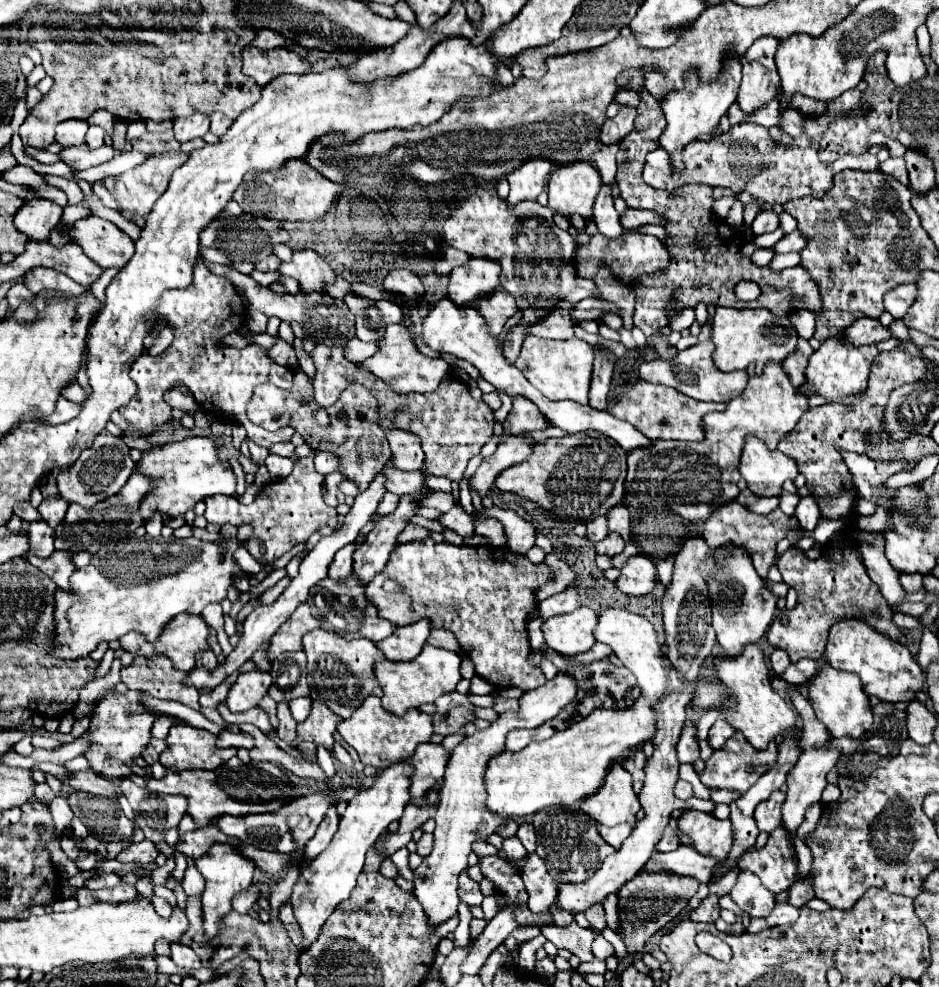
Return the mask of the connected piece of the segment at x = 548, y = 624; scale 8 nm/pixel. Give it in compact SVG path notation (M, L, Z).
M576 608L574 612L568 614L558 614L550 616L542 624L544 640L546 644L564 654L564 656L576 656L580 652L590 650L596 640L594 640L594 628L598 624L598 616L590 608Z

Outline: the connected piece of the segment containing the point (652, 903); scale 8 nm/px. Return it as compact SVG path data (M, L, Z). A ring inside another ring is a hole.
M642 872L628 880L618 892L618 914L620 914L620 936L628 954L642 952L644 944L652 934L672 922L696 894L698 882L690 876L678 876L674 872Z

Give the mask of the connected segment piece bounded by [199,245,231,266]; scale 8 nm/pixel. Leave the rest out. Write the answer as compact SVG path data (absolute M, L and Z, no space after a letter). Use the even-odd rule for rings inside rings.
M200 245L199 254L213 263L219 263L227 266L231 264L231 260L224 253L216 250L215 248L208 248Z

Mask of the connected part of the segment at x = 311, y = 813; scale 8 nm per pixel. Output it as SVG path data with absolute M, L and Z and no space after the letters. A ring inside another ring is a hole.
M346 788L346 790L330 790L328 794L310 794L302 798L294 798L292 802L284 804L276 812L266 814L252 814L252 816L220 816L218 828L226 836L234 836L244 844L262 848L262 850L276 850L276 852L304 852L304 844L314 836L318 824L322 822L326 810L338 800L350 800L358 794L360 788Z

